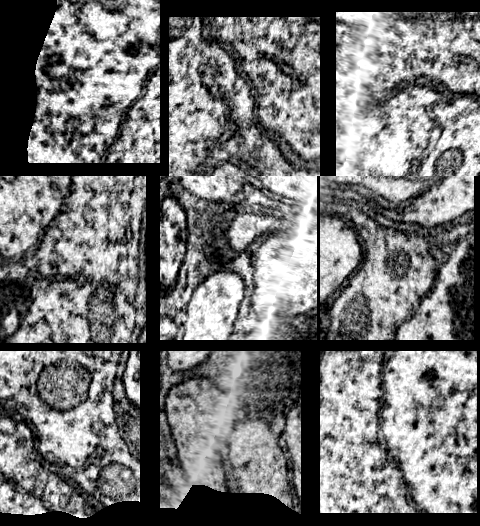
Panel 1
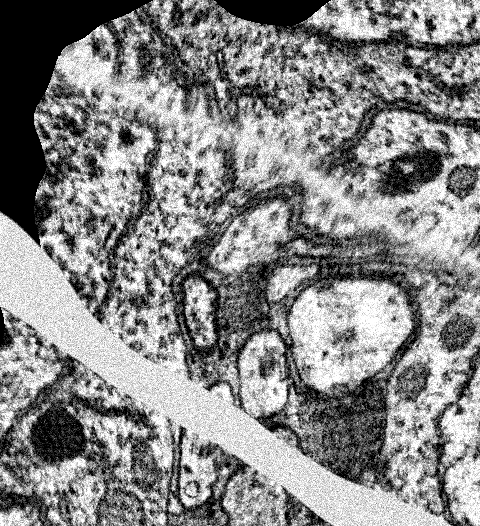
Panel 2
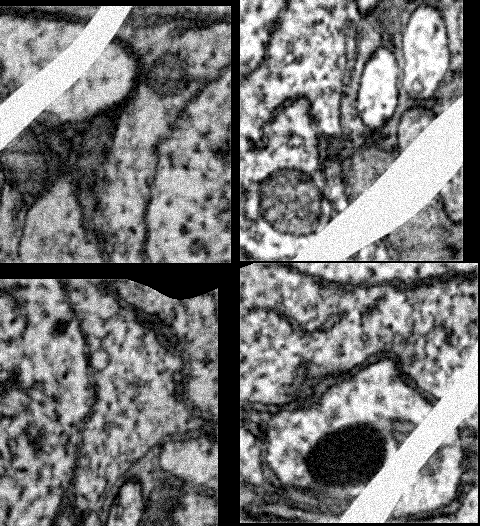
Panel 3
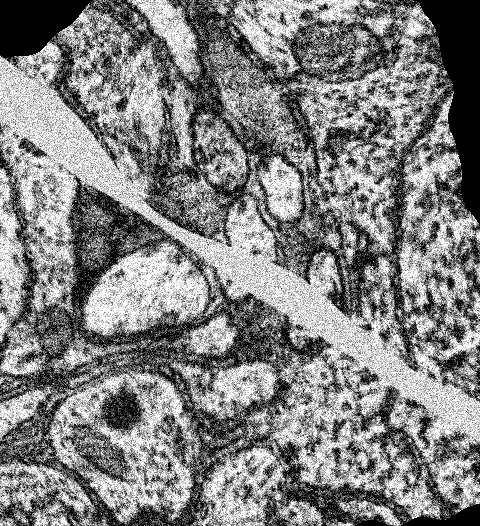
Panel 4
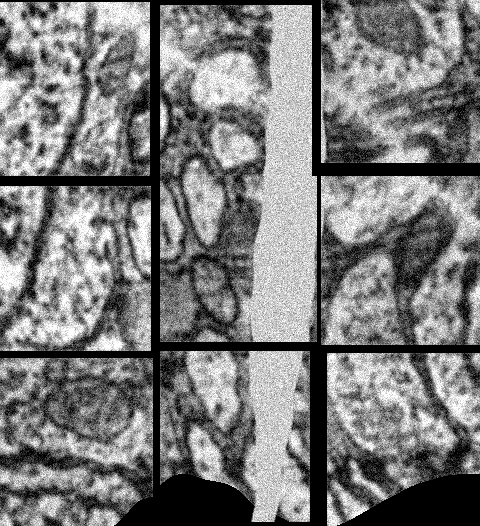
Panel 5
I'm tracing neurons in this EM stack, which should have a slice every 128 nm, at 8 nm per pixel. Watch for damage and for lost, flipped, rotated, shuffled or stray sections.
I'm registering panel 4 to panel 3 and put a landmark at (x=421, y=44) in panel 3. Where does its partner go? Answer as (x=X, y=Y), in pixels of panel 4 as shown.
(x=255, y=230)

